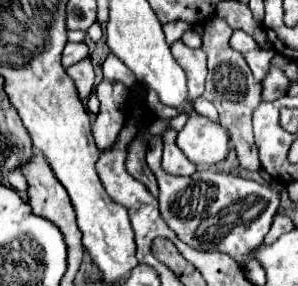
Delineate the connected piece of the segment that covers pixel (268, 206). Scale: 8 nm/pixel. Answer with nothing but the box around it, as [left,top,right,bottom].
[147,140,279,264]

